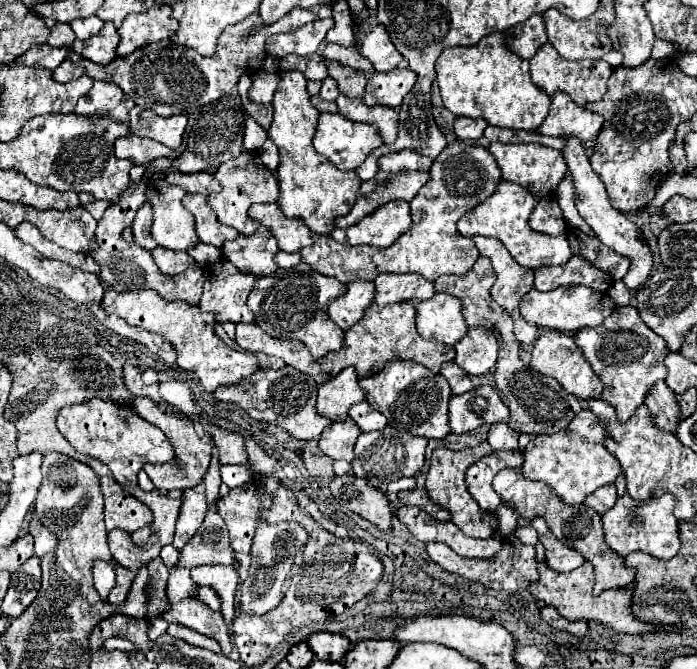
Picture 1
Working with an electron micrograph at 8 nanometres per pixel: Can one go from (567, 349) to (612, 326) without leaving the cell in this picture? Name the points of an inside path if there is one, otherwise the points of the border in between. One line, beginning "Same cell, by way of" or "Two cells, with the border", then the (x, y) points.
Two cells, with the border (571, 334), (575, 339), (575, 344), (583, 350), (585, 360), (592, 366), (593, 372), (603, 382), (604, 388), (600, 399)

